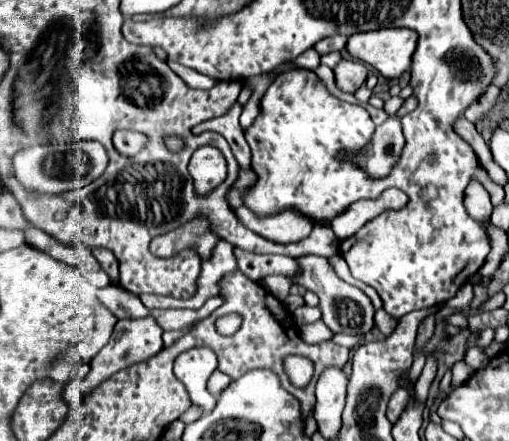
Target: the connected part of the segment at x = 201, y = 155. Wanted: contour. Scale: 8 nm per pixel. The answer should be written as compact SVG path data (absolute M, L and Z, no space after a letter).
M211 145L199 147L189 161L189 173L195 181L197 195L211 193L227 177L227 161L223 153Z

